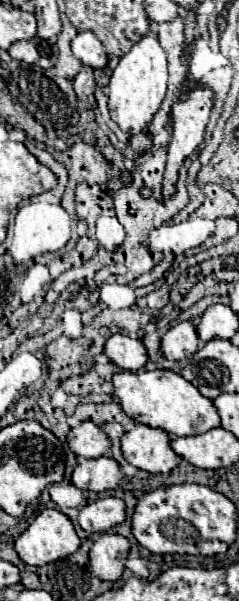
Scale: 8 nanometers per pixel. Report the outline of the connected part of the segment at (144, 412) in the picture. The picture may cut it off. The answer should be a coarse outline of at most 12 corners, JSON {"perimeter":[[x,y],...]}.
{"perimeter":[[167,369],[121,371],[113,395],[171,437],[221,425],[215,405]]}

